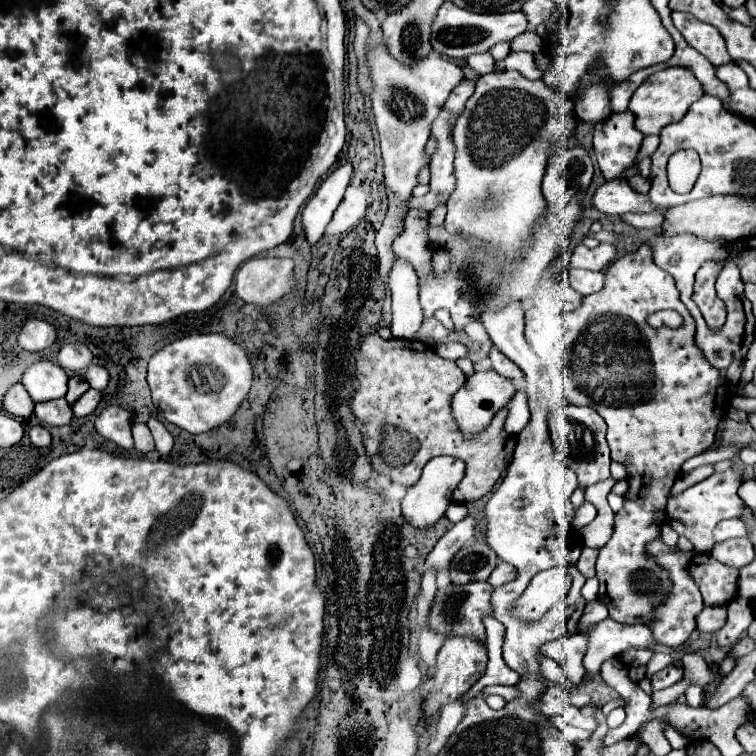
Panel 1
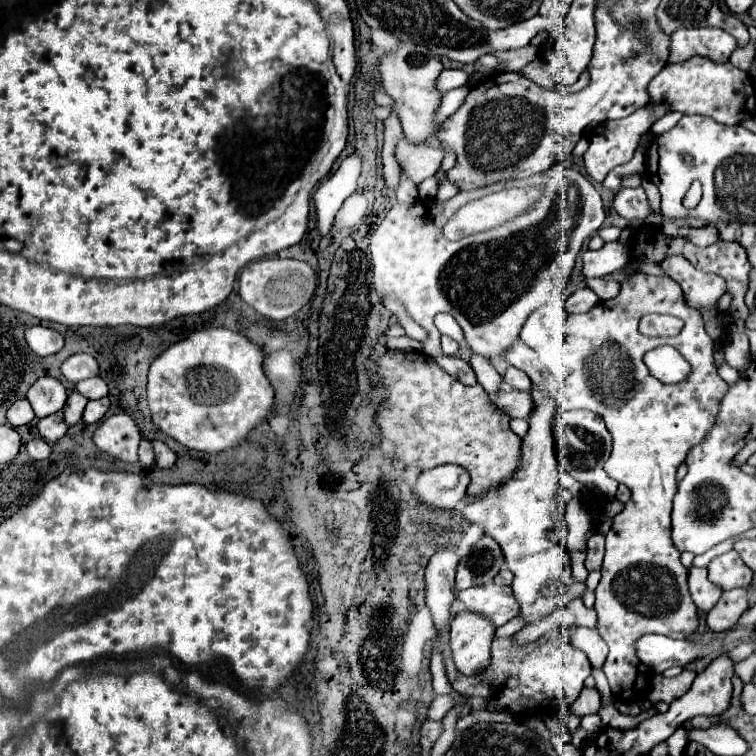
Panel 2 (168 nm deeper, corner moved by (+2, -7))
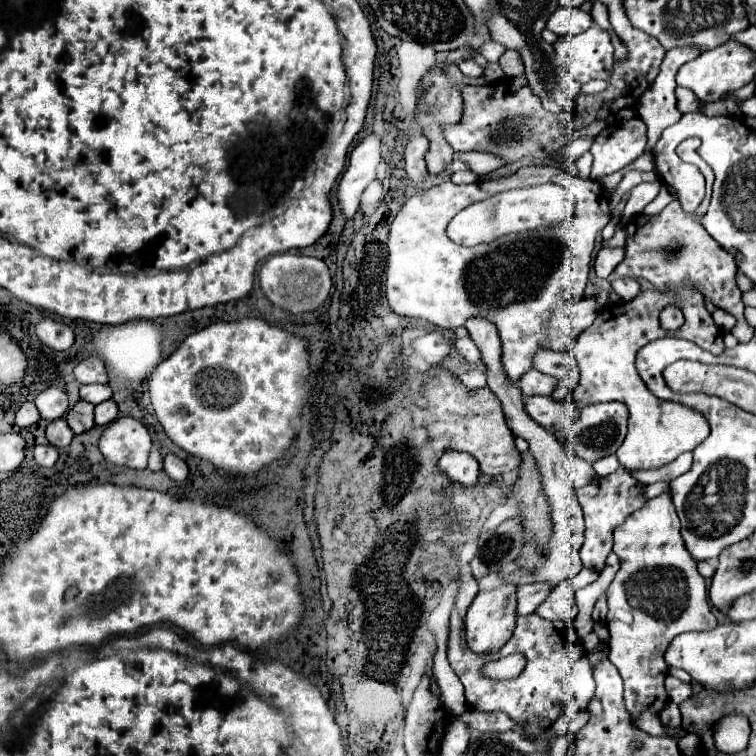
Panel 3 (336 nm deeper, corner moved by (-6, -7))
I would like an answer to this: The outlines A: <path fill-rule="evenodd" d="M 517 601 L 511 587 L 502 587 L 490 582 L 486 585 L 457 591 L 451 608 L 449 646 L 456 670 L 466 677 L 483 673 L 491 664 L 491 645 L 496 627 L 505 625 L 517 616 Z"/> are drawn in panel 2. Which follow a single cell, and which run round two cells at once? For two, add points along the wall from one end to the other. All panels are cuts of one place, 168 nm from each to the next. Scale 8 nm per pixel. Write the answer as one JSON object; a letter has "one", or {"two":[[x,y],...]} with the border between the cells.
{"A":{"two":[[452,617],[460,611],[472,611],[486,618],[495,627]]}}

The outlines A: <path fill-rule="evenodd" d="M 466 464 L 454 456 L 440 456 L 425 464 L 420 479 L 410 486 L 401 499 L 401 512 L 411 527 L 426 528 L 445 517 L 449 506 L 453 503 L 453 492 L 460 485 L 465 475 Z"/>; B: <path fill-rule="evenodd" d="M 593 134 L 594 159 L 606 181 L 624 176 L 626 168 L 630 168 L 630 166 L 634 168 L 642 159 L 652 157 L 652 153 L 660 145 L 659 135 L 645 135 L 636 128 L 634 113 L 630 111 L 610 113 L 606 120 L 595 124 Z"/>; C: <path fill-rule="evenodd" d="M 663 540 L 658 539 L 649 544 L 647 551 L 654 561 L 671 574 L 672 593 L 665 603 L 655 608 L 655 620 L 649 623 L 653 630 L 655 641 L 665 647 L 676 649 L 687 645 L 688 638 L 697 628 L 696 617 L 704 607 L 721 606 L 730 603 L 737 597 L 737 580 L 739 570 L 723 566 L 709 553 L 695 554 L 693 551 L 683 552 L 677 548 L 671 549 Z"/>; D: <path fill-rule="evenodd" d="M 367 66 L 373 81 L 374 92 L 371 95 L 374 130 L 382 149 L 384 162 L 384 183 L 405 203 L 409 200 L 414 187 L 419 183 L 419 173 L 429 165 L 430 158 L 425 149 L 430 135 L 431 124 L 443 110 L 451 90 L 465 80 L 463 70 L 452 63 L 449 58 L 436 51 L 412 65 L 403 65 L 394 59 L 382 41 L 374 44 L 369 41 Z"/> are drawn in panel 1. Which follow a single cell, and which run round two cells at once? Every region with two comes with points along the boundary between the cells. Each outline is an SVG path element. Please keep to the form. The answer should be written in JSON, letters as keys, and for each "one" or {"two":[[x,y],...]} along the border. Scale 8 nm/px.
{"A":"one","B":{"two":[[645,135],[636,154],[635,165]]},"C":{"two":[[693,555],[688,562],[688,572],[697,586],[704,606]]},"D":"one"}

